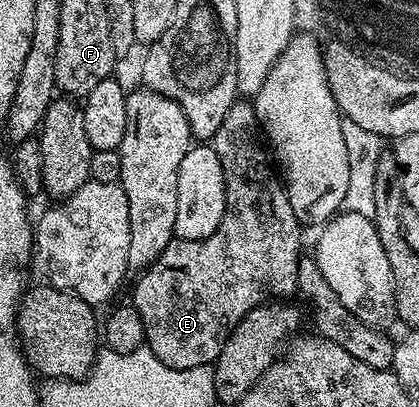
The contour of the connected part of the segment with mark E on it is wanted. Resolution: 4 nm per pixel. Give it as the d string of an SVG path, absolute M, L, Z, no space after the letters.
M239 98L236 99L233 106L229 106L229 114L225 114L225 119L221 121L221 126L217 126L213 147L217 158L221 158L221 170L225 174L227 209L221 218L221 226L217 226L217 230L213 234L209 234L209 238L204 240L180 240L178 238L171 240L169 246L165 246L163 253L151 265L143 269L141 275L136 279L140 280L135 284L133 303L135 309L141 314L141 322L145 322L146 347L150 348L155 357L161 362L165 362L165 366L170 368L214 365L215 359L221 354L221 346L225 346L229 334L239 325L241 318L245 318L245 314L249 314L249 310L253 310L258 304L266 304L271 301L279 302L284 298L291 298L291 295L294 297L297 292L297 266L301 259L301 253L304 251L304 249L302 250L304 229L300 225L297 214L293 214L293 206L289 206L286 187L281 183L272 161L269 156L269 161L267 161L267 156L263 153L265 144L261 139L259 120L255 117L254 103L250 99Z

